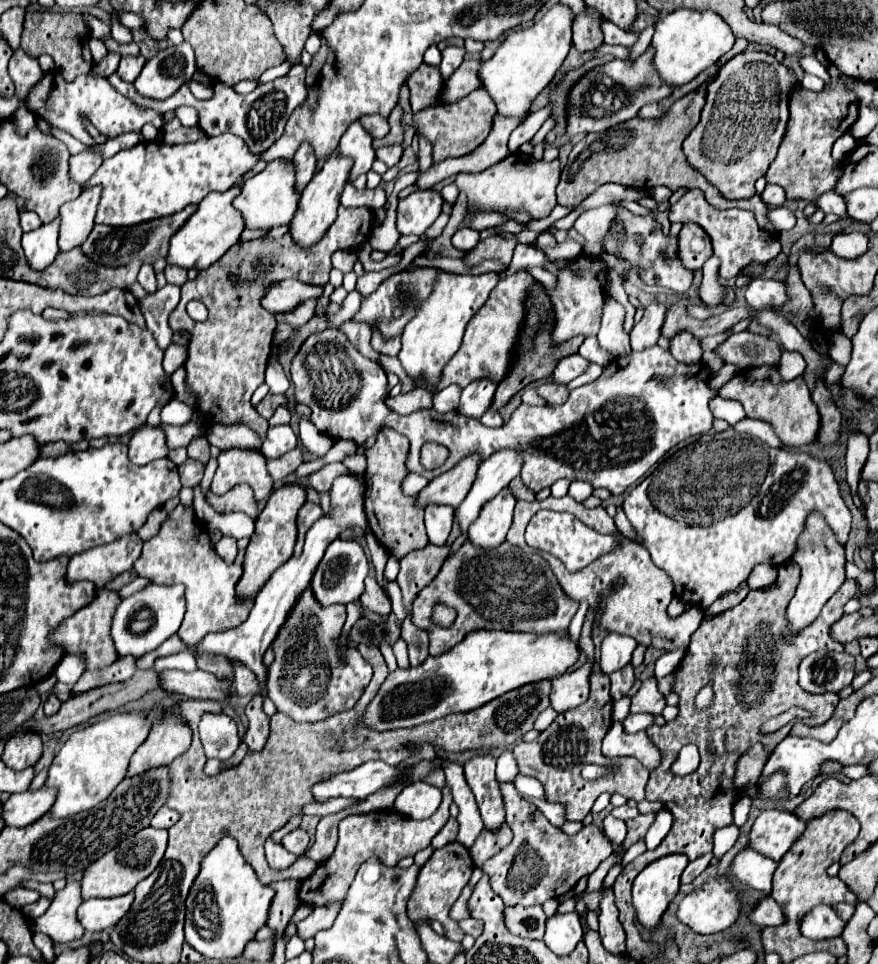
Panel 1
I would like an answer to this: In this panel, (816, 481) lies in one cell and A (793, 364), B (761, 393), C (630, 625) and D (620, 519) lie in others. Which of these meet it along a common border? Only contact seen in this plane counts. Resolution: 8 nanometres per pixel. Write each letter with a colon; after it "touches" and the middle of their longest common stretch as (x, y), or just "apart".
A: apart
B: touches (791, 448)
C: touches (659, 567)
D: touches (631, 525)

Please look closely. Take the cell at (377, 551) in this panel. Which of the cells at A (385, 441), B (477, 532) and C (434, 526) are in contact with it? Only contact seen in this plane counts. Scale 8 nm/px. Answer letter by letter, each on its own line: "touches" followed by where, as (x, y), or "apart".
A: touches (379, 541)
B: apart
C: apart

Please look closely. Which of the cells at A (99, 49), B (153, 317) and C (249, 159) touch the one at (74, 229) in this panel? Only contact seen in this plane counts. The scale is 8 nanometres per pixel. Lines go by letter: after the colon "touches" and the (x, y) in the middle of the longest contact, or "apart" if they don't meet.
A: apart
B: apart
C: touches (98, 201)

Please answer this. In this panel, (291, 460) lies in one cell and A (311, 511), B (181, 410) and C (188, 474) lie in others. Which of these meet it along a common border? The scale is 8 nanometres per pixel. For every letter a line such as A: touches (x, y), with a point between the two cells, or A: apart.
A: apart
B: apart
C: apart

